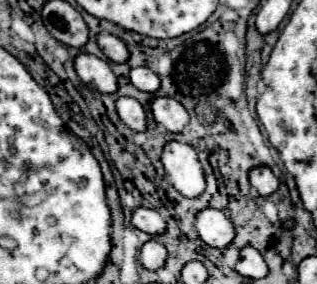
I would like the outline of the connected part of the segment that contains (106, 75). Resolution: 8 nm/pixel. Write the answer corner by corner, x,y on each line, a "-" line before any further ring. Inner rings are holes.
81,53
75,57
75,69
81,81
99,93
115,93
117,91
117,77
111,71
111,65
95,55

